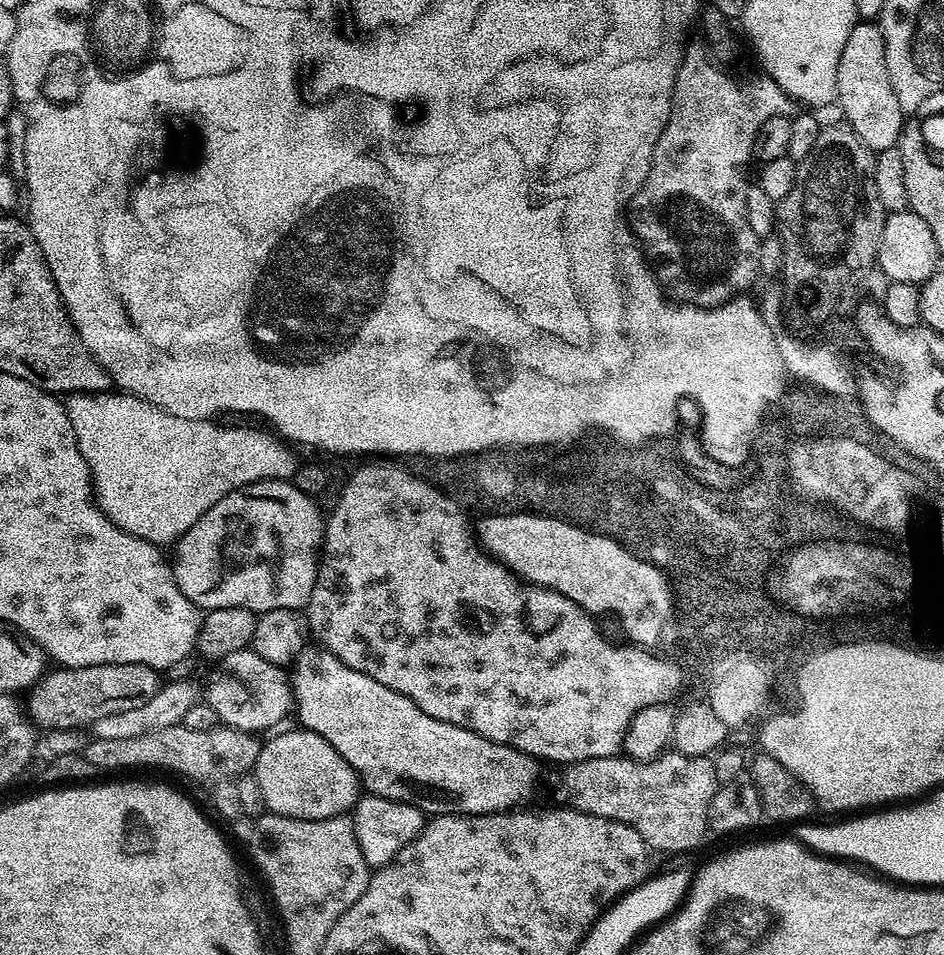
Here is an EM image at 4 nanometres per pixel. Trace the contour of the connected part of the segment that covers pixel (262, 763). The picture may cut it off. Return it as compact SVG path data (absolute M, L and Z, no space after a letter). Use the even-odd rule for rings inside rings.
M293 728L293 732L276 736L269 744L261 743L254 775L262 790L265 809L277 816L299 820L325 820L345 815L356 807L362 795L360 777L326 738L307 728Z

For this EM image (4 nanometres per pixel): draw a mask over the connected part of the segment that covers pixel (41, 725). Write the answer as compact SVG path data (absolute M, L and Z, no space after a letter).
M103 664L66 668L56 666L45 671L37 684L27 693L28 719L40 730L76 730L79 724L95 725L98 718L110 714L122 714L126 710L138 710L138 706L150 702L162 687L161 673L141 664Z

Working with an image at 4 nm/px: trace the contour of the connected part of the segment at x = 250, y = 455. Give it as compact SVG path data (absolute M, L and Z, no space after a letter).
M109 390L107 392L73 392L71 395L67 397L66 407L68 410L68 417L70 418L70 426L74 430L74 438L78 442L78 446L82 450L82 458L86 458L86 462L88 463L88 468L92 472L92 487L94 489L94 499L97 504L99 504L100 509L104 513L108 515L108 517L114 521L122 530L126 530L130 534L134 534L138 538L142 538L143 540L148 540L151 544L157 546L165 546L164 544L171 545L173 542L180 539L183 536L186 530L190 530L190 526L194 526L194 522L198 522L198 518L202 518L202 514L206 514L206 510L210 510L210 506L214 506L219 500L222 498L226 498L226 494L230 494L234 490L238 490L239 488L244 488L248 484L257 484L260 480L286 480L291 481L296 474L296 470L298 467L298 460L296 460L296 456L291 452L289 445L285 443L283 439L277 438L271 431L268 432L259 432L256 428L227 428L224 424L216 424L220 422L213 422L212 420L191 420L190 418L178 418L174 414L170 414L169 412L163 412L161 408L158 406L154 406L150 402L146 402L143 400L141 396L134 396L130 392L126 392L123 390Z

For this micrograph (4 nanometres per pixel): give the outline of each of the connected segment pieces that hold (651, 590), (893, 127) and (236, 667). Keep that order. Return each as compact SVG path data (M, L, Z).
M514 512L511 514L488 514L485 520L475 525L478 543L487 555L509 569L512 564L528 564L527 583L540 588L552 588L566 598L570 598L579 608L589 614L609 612L620 619L620 624L633 636L637 645L651 645L652 636L648 632L660 632L674 620L674 597L670 581L655 564L640 559L635 552L629 552L623 544L602 536L595 530L569 524L556 516L542 516L539 512Z
M858 22L850 30L850 38L846 38L846 46L842 46L842 58L838 58L836 100L844 111L843 119L871 152L878 153L899 145L906 114L902 106L898 106L894 86L890 86L890 74L886 70L886 42L879 23Z
M245 650L223 658L219 668L220 673L209 682L208 688L206 684L204 698L207 704L214 706L225 727L263 734L290 716L294 708L292 685L281 665L266 662L266 658L256 652Z

